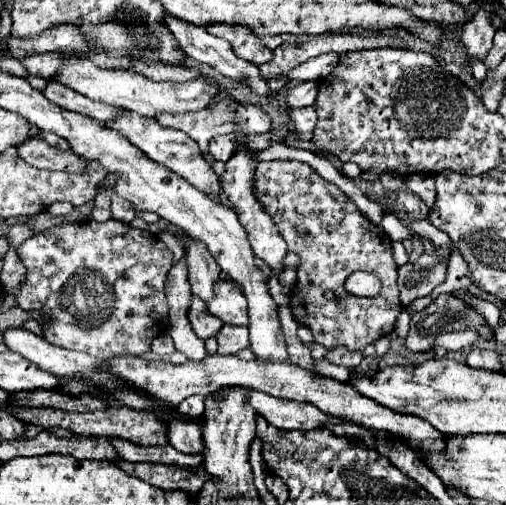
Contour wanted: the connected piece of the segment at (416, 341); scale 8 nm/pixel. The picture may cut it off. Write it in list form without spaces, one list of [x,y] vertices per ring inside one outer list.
[[[446,296],[446,310],[428,306],[426,310],[412,316],[406,346],[414,352],[430,350],[432,340],[436,340],[438,334],[476,328],[480,324],[484,326],[486,320],[476,314],[472,306],[456,296]]]

